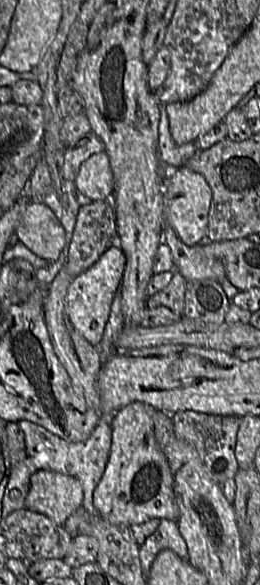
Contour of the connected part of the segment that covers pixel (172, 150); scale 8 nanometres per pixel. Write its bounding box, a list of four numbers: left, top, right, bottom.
[158,106,198,169]

